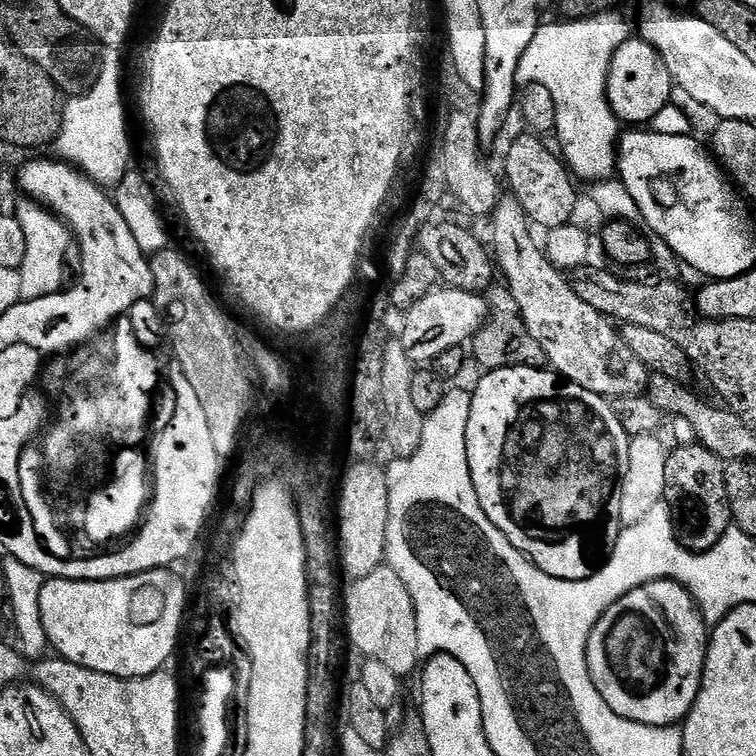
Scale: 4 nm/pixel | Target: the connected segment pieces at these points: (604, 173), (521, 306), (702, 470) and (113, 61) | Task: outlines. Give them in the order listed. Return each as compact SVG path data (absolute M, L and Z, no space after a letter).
M613 10L591 16L585 20L561 19L560 24L541 23L536 29L534 38L526 46L514 76L521 85L541 84L550 90L550 98L554 98L556 107L556 136L561 142L562 160L570 169L573 177L597 182L609 179L618 168L618 141L622 136L621 121L616 119L607 99L602 98L602 64L600 68L600 52L611 53L614 48L612 40L612 24L620 20L621 13Z
M511 194L501 195L492 211L490 217L492 223L492 240L490 239L490 252L494 257L494 264L497 269L504 271L503 283L508 293L518 302L518 310L526 322L526 330L534 334L538 346L546 350L546 358L549 365L563 379L569 380L571 384L582 386L594 394L605 398L619 398L622 396L638 396L645 391L650 375L649 369L637 358L634 350L626 346L626 342L620 336L619 331L610 323L609 317L598 314L594 306L586 306L582 298L578 298L572 290L569 277L561 269L555 268L548 261L548 255L544 253L541 241L532 237L533 225L528 215L522 210L515 196Z
M698 442L672 448L666 458L666 490L663 503L672 515L678 542L691 552L708 552L733 527L726 494L725 461L719 460Z
M116 54L103 57L90 87L63 105L64 121L54 141L59 159L77 167L101 186L120 183L128 164L128 124L124 121L124 96L120 93L120 60Z

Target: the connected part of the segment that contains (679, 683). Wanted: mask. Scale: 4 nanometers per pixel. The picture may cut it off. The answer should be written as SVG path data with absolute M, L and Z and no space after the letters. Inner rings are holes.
M655 580L618 598L594 626L586 650L590 678L614 714L646 726L671 728L688 719L698 698L709 639L710 628L702 618L696 599L678 582Z

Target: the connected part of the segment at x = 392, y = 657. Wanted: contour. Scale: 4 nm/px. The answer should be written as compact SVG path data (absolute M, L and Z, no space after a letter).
M381 566L366 574L366 578L351 581L342 600L342 611L347 639L361 657L382 662L382 666L394 670L401 678L417 671L422 657L418 650L416 607L410 598L410 590L393 568Z

